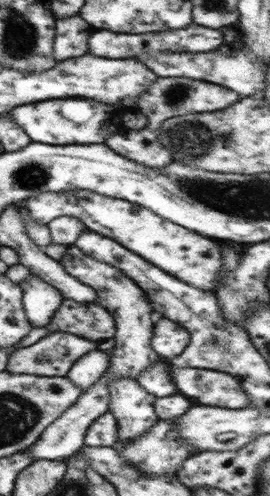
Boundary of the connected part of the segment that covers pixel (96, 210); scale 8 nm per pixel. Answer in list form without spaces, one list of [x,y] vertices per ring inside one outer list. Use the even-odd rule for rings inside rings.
[[[73,189],[67,192],[42,192],[29,197],[23,206],[28,209],[33,220],[41,224],[47,224],[62,215],[77,217],[88,230],[111,238],[180,281],[186,281],[188,285],[195,285],[204,291],[216,292],[215,284],[224,268],[217,241],[165,220],[140,204],[104,197],[93,191]]]

